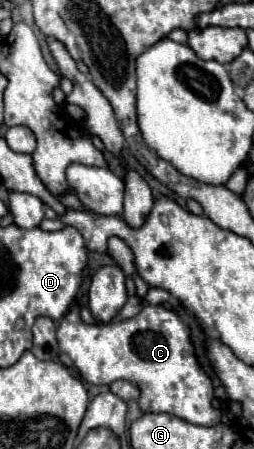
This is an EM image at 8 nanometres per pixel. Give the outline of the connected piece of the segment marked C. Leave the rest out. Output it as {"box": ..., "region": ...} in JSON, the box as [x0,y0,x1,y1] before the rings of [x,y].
{"box":[57,305,221,427],"region":[[[143,305],[141,313],[131,319],[103,323],[103,325],[87,325],[79,317],[79,307],[69,309],[69,313],[61,319],[57,329],[59,349],[67,353],[87,383],[93,385],[109,385],[117,379],[133,381],[139,387],[139,407],[145,413],[169,413],[179,419],[191,421],[195,425],[213,427],[221,421],[221,411],[213,407],[213,383],[211,377],[205,373],[203,365],[195,355],[195,347],[191,341],[191,329],[181,317],[163,305]]]}

